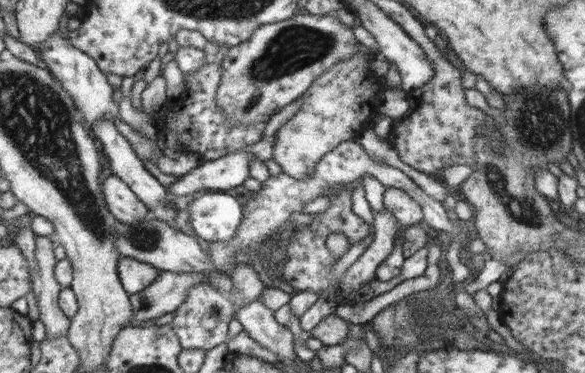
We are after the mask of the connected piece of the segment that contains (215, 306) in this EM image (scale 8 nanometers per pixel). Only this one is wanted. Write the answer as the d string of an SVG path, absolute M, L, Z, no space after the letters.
M195 284L190 289L186 301L175 312L176 316L171 325L182 341L182 348L199 348L206 351L226 342L228 324L235 313L229 298L210 284Z

